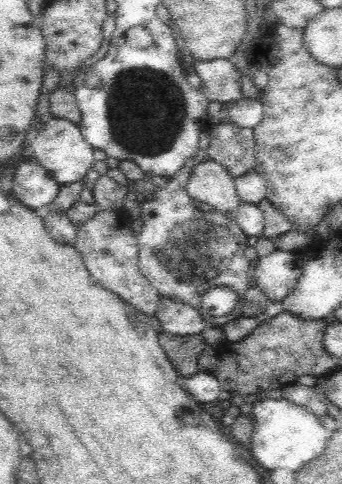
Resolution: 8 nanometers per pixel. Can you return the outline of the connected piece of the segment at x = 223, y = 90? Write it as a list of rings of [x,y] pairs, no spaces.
[[[229,59],[209,61],[193,60],[196,73],[201,79],[200,90],[210,102],[233,103],[242,98],[241,73]]]

